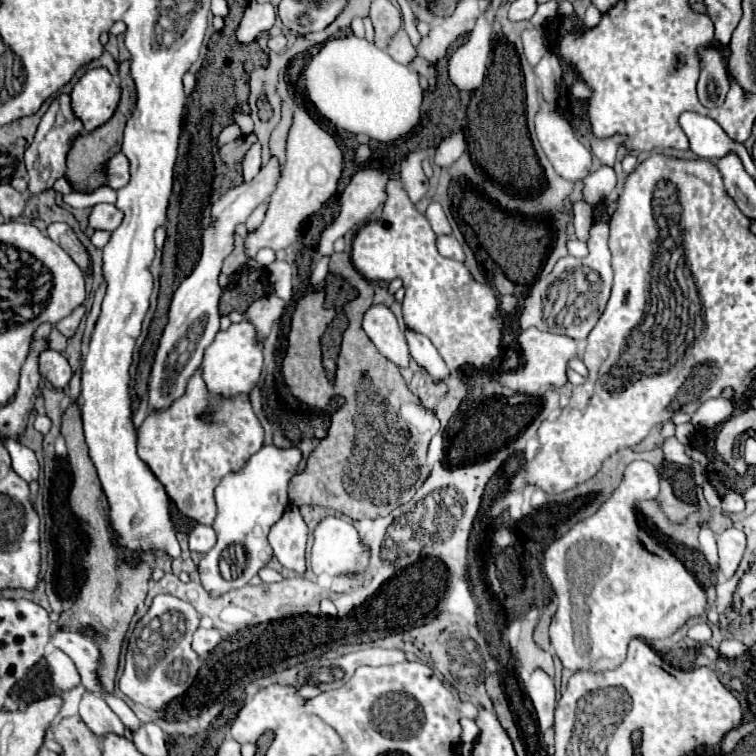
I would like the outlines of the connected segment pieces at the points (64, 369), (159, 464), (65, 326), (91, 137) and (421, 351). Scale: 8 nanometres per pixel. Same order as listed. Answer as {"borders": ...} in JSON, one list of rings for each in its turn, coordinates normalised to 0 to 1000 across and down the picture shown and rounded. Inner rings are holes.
{"borders":[[[[54,464],[52,467],[52,496],[65,504],[73,515],[86,515],[91,501],[94,501],[94,485],[91,480],[86,478],[86,472],[75,464]]],[[[261,491],[255,501],[247,509],[245,522],[224,538],[224,544],[213,546],[197,546],[184,565],[184,578],[181,578],[181,599],[184,604],[197,615],[208,636],[218,644],[218,652],[224,660],[231,665],[231,671],[250,687],[266,692],[266,694],[279,694],[284,687],[284,660],[282,649],[290,642],[290,636],[300,626],[319,623],[329,604],[340,599],[348,589],[348,565],[337,546],[332,544],[329,528],[300,528],[298,533],[287,533],[284,528],[276,528],[271,522],[271,507],[266,507],[266,493]],[[279,541],[284,549],[282,560],[266,560],[263,549],[266,544]]],[[[107,403],[104,409],[99,409],[91,419],[86,419],[81,427],[75,427],[75,435],[81,438],[81,443],[86,443],[89,448],[91,446],[97,446],[99,443],[99,438],[102,438],[102,433],[104,433],[104,427],[107,427],[107,422],[112,419],[112,403]]],[[[160,83],[160,91],[157,91],[157,107],[160,107],[160,134],[157,134],[157,142],[155,142],[155,149],[134,168],[128,168],[126,173],[120,176],[110,176],[104,179],[97,192],[94,192],[94,200],[89,205],[89,234],[97,245],[99,253],[118,253],[128,245],[136,245],[134,234],[131,234],[131,224],[134,218],[144,210],[144,205],[152,205],[160,200],[160,179],[163,179],[163,171],[165,171],[165,163],[176,147],[176,134],[179,134],[179,110],[176,110],[176,102],[171,97],[171,83]]],[[[536,433],[536,448],[538,448],[538,456],[541,456],[544,472],[554,483],[560,483],[578,504],[583,504],[583,501],[589,501],[594,496],[594,485],[589,483],[589,478],[583,475],[583,470],[578,467],[573,454],[562,443],[557,443],[549,435]]]]}

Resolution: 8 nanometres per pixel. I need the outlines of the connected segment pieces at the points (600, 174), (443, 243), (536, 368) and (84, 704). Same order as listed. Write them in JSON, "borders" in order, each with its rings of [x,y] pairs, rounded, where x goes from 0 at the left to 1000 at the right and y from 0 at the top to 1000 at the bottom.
{"borders":[[[[795,218],[790,226],[771,237],[771,263],[779,271],[790,271],[792,266],[803,263],[813,247],[813,226],[806,218]]],[[[581,311],[578,313],[578,329],[586,340],[594,340],[594,343],[604,343],[604,345],[612,345],[615,337],[612,337],[612,329],[607,324],[607,319],[597,311]]],[[[702,433],[684,443],[684,459],[689,467],[689,485],[684,491],[655,491],[647,496],[649,504],[657,504],[660,509],[665,511],[664,522],[667,525],[676,525],[681,520],[710,520],[710,524],[706,525],[716,525],[724,512],[739,513],[750,507],[750,499],[747,499],[750,478],[763,470],[763,454],[758,448],[753,448],[747,443],[710,438],[708,433]]],[[[110,911],[104,946],[107,946],[110,956],[126,972],[136,972],[139,967],[149,967],[155,972],[165,970],[165,959],[160,956],[160,951],[144,938],[144,933],[136,927],[134,919],[128,919],[128,917],[118,914],[118,911]]]]}

